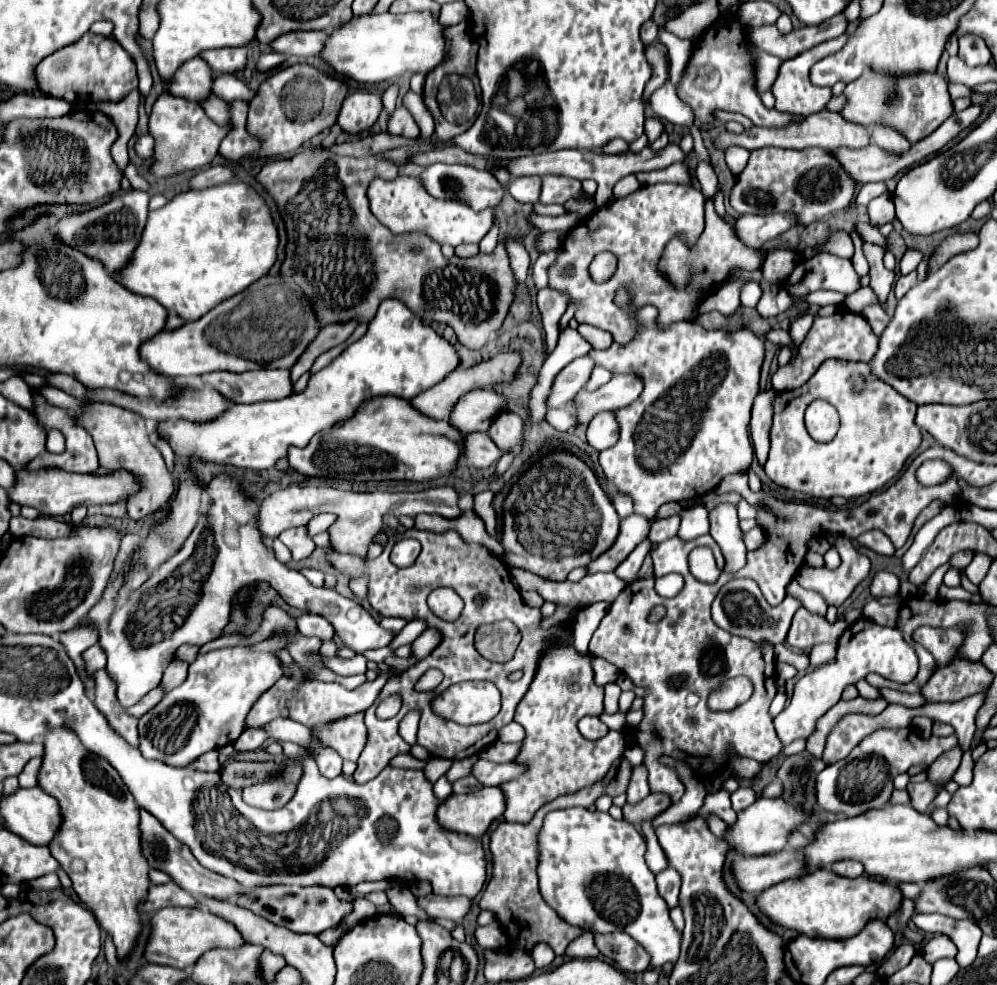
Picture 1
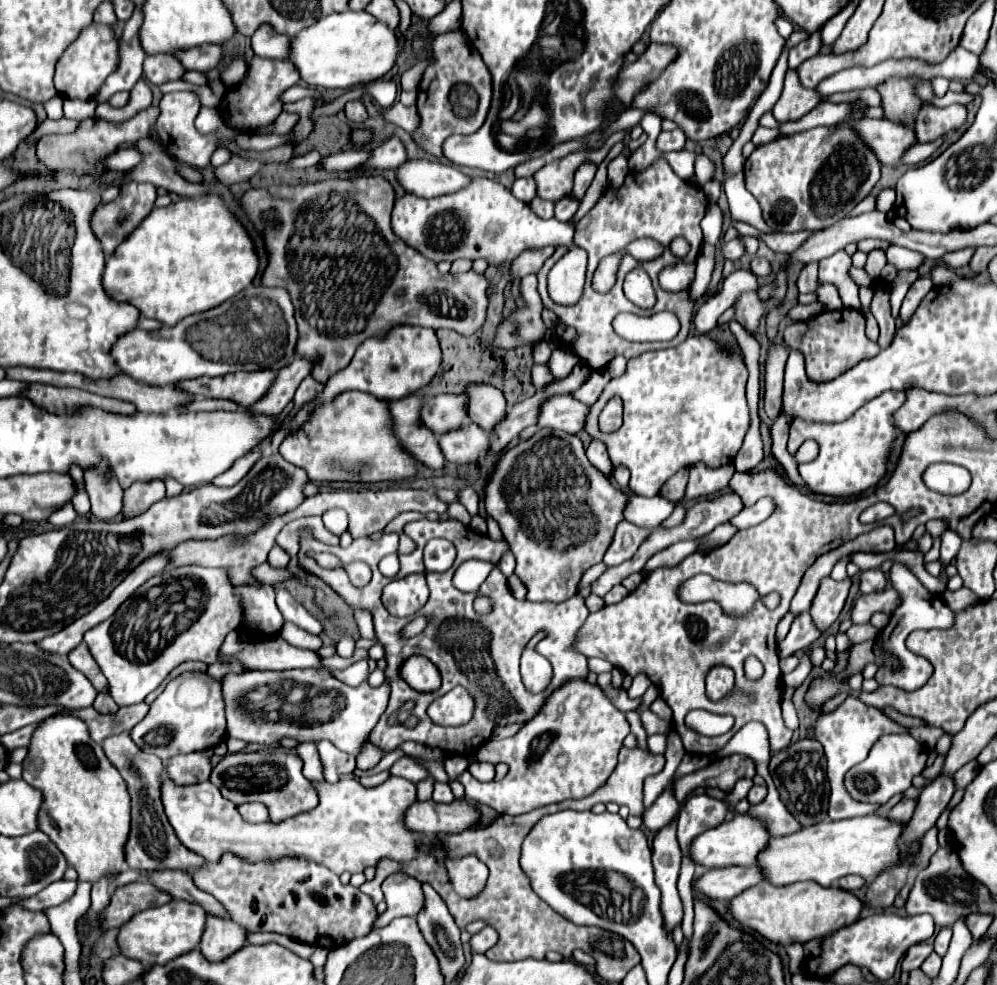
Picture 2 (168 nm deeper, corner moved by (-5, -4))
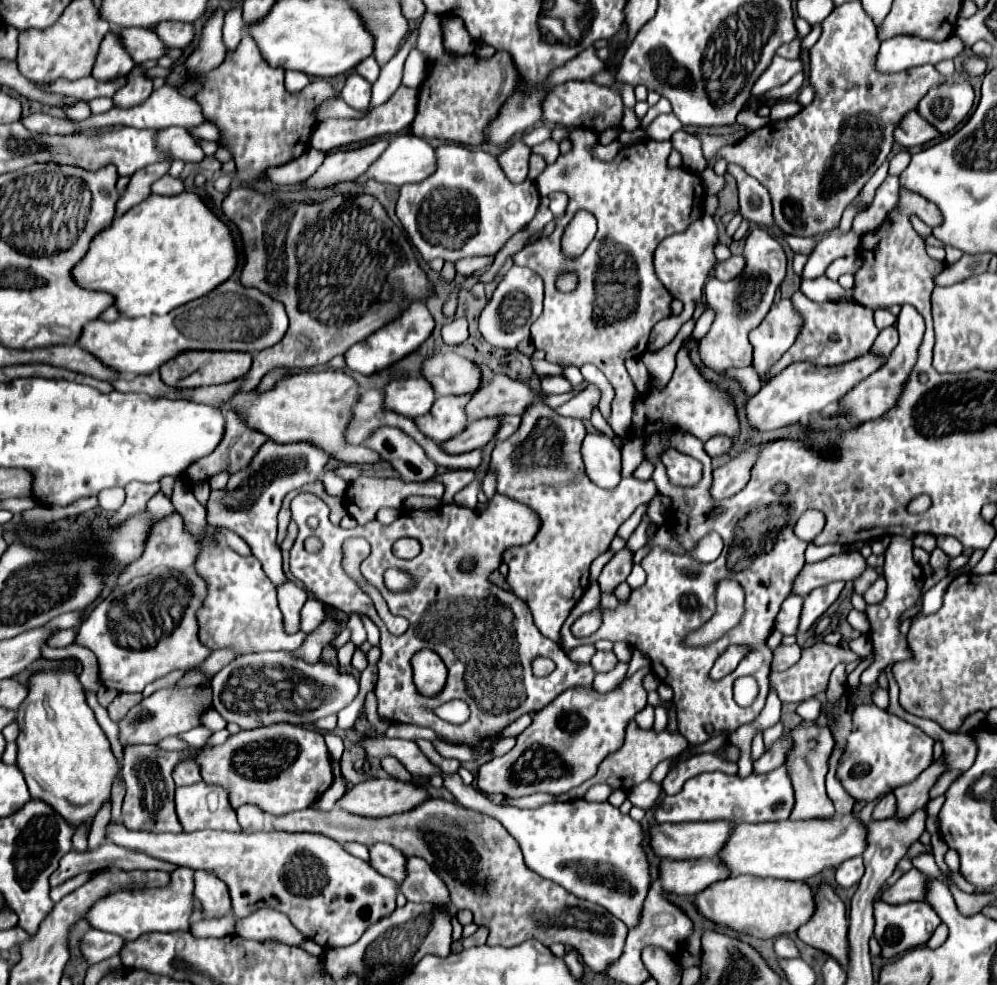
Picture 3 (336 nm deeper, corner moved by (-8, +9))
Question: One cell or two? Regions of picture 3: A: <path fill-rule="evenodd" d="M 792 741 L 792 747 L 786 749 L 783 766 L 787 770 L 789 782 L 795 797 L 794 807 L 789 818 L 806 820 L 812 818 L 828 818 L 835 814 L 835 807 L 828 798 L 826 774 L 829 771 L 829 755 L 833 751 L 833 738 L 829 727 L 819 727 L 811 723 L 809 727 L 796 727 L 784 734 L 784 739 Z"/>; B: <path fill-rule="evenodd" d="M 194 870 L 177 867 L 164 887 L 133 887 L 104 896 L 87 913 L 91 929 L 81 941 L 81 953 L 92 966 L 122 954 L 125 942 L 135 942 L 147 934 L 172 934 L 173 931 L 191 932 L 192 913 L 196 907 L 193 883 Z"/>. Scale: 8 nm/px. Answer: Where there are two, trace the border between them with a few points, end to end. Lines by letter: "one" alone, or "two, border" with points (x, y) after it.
A: one
B: two, border (91, 928), (98, 928), (106, 932), (118, 934), (125, 941)

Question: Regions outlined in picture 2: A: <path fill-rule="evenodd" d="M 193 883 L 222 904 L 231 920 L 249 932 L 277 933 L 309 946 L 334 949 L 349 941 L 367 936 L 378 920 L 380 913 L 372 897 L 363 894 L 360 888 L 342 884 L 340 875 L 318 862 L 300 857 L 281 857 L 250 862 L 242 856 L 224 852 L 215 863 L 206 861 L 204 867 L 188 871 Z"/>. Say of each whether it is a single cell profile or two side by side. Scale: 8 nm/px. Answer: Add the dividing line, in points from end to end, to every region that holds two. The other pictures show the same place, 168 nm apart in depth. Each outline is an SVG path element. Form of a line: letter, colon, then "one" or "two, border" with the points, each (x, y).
A: one

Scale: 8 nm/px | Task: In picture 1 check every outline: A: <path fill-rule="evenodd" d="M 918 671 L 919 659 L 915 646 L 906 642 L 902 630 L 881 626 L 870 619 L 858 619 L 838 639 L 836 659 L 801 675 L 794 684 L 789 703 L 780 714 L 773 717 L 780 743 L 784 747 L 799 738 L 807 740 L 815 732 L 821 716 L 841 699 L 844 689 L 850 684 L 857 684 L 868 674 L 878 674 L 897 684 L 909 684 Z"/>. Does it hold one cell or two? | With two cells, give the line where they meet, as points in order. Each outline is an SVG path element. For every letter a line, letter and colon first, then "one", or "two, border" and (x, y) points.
A: one

